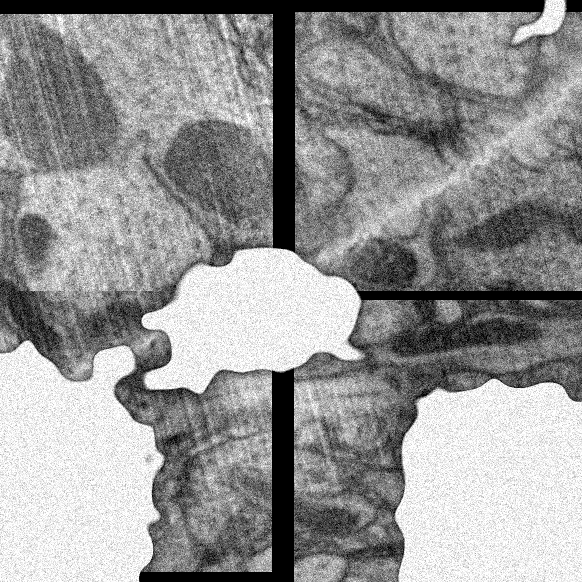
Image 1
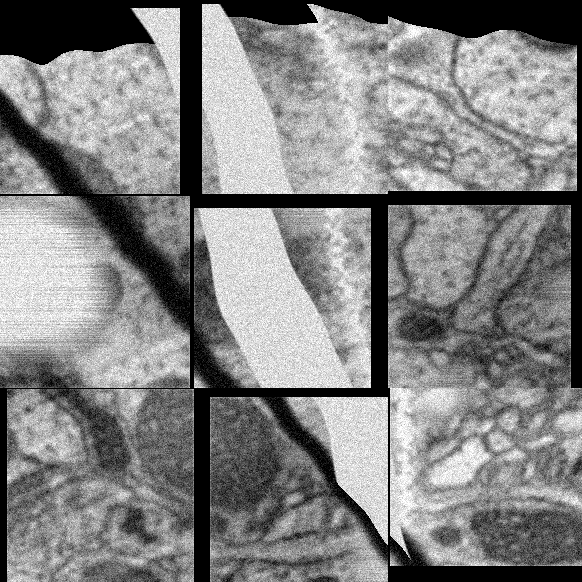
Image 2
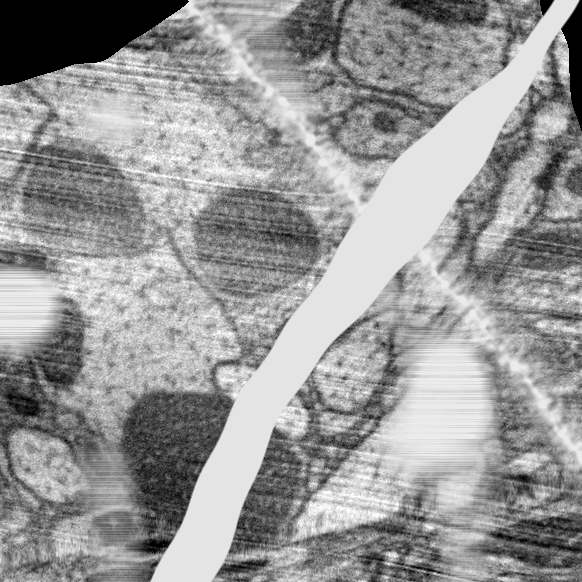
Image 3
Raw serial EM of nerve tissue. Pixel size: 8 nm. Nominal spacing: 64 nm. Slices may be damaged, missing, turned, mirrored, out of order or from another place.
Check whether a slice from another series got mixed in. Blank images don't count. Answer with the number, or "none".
none

